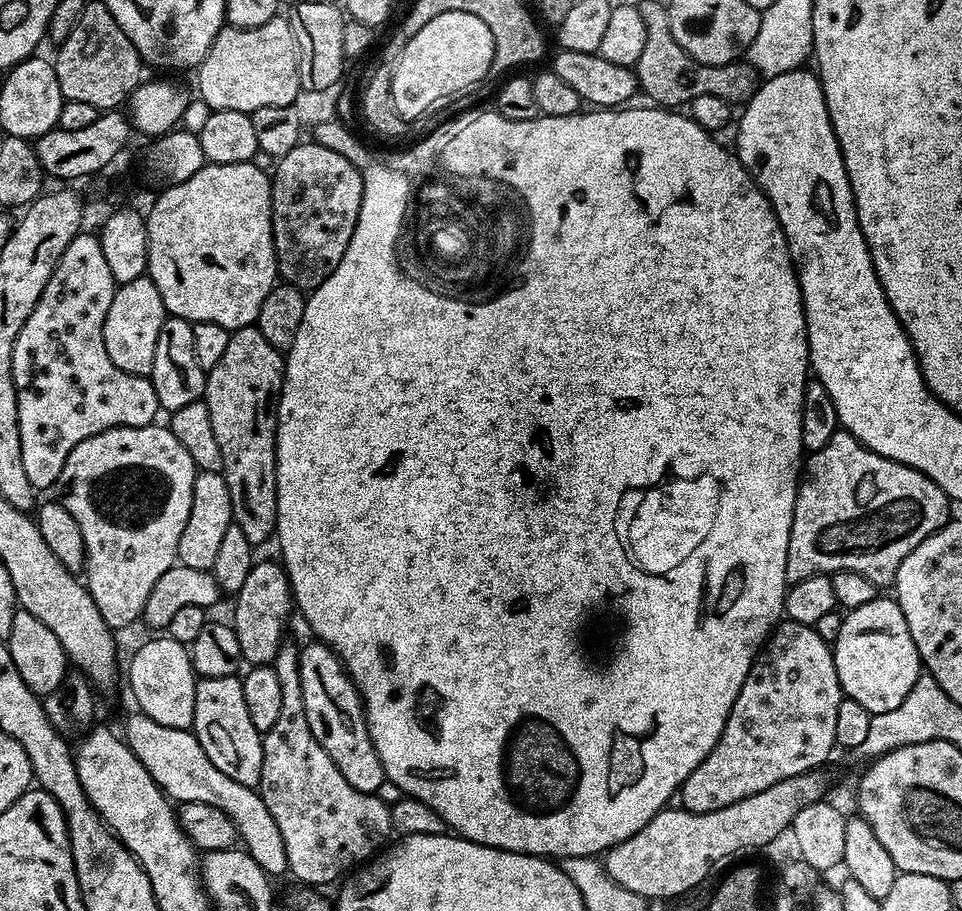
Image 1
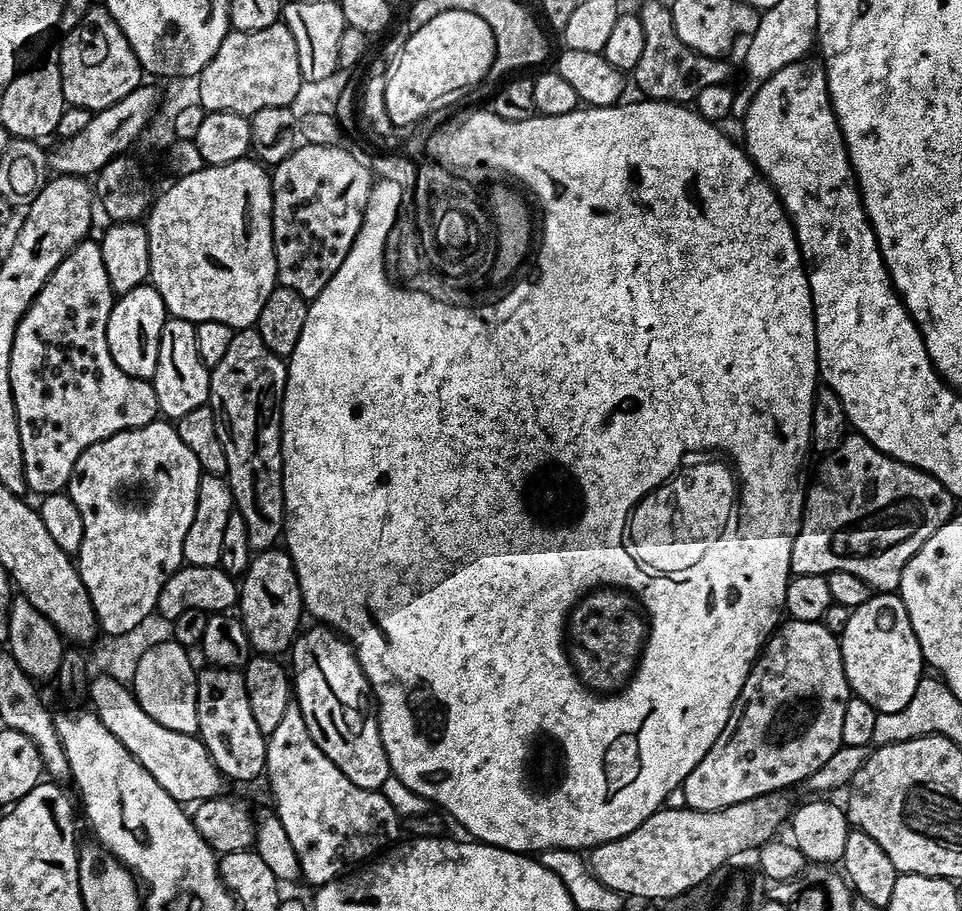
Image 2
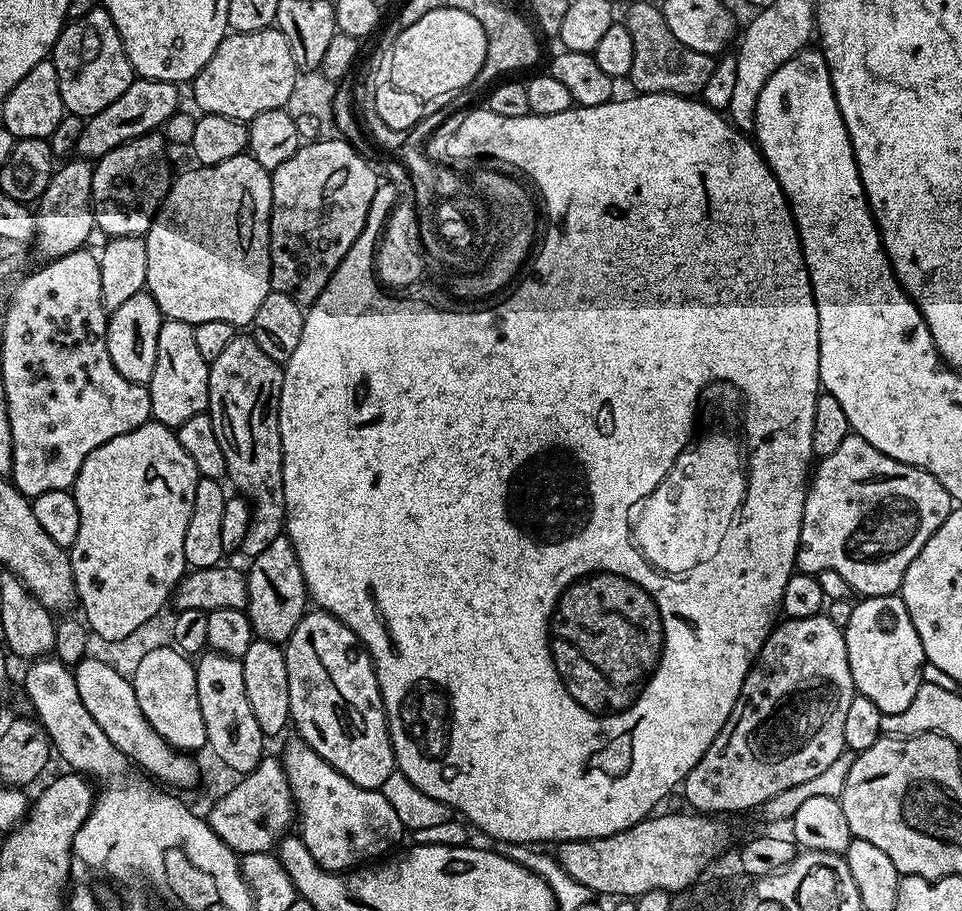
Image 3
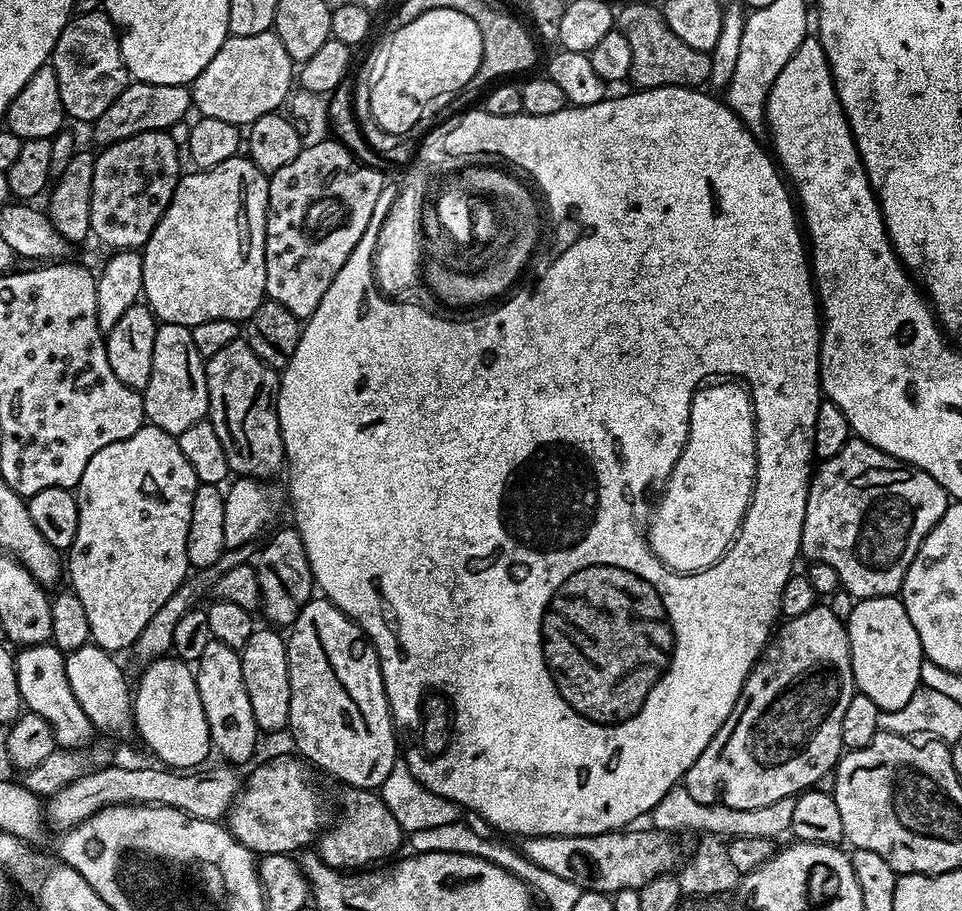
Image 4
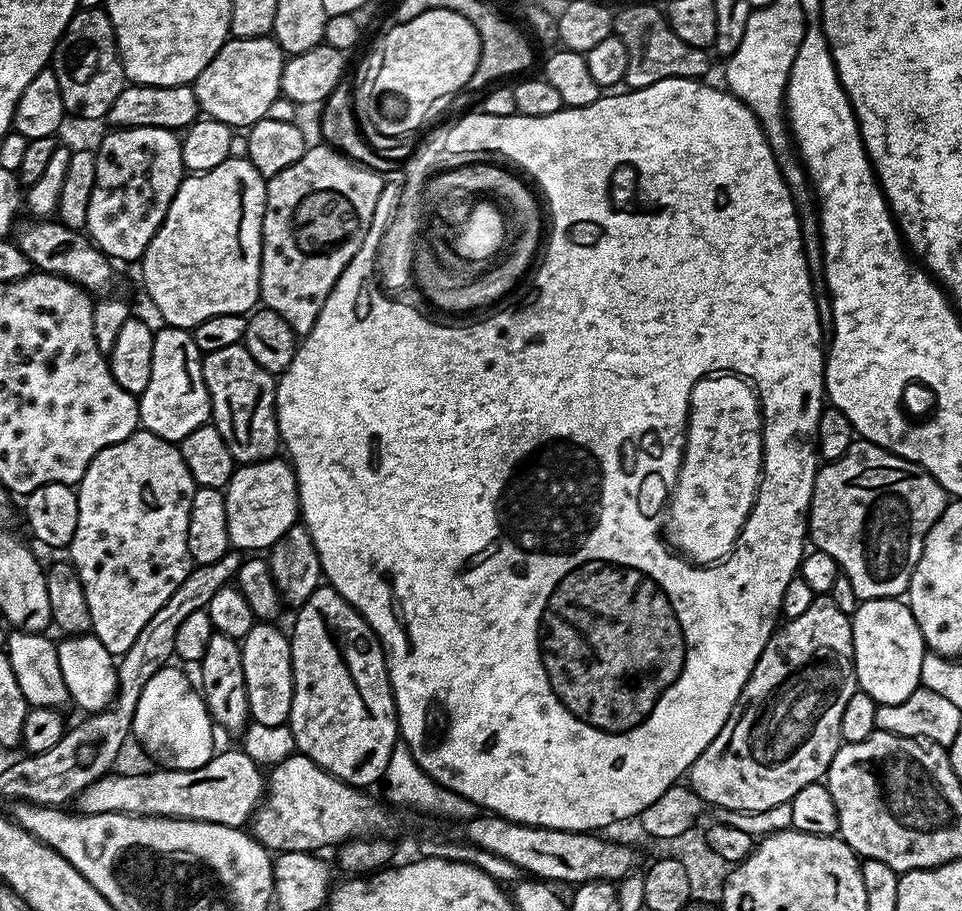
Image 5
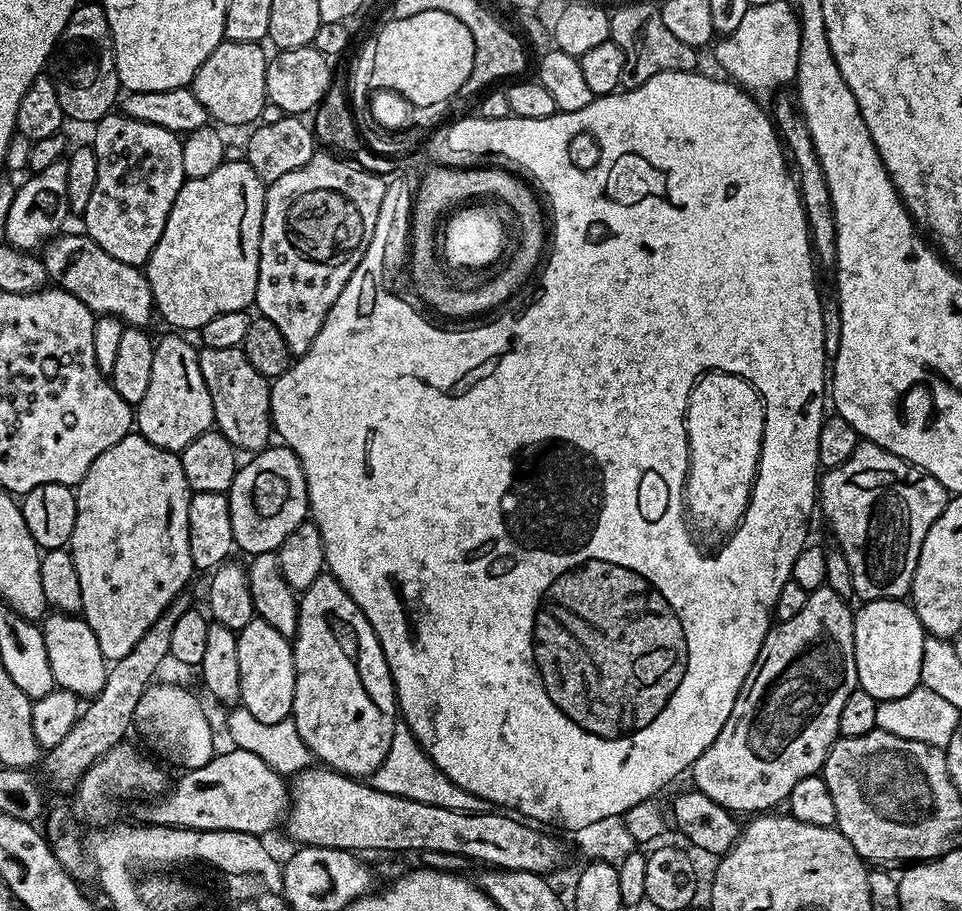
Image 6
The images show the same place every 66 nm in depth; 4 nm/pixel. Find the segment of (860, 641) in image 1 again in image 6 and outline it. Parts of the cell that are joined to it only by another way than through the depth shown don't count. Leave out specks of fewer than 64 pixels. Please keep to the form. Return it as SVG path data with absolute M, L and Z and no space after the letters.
M903 599L898 600L869 600L861 603L855 609L852 621L854 622L854 658L856 659L856 682L859 687L866 690L866 694L870 694L877 702L891 702L894 698L902 698L906 694L910 694L910 690L914 690L920 684L920 671L922 670L922 652L926 633L922 622L918 618L918 614L912 609L911 603L905 602Z

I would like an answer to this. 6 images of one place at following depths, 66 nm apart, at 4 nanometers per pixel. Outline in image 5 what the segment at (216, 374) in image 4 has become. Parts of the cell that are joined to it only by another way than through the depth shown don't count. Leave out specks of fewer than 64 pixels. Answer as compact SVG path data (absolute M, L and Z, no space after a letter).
M243 343L234 346L225 346L223 350L214 350L203 357L204 381L208 397L212 403L211 423L215 424L218 434L230 446L230 454L237 465L256 464L259 460L271 460L277 455L276 447L281 447L280 431L276 425L276 381L273 373L262 370L258 362L246 350Z

